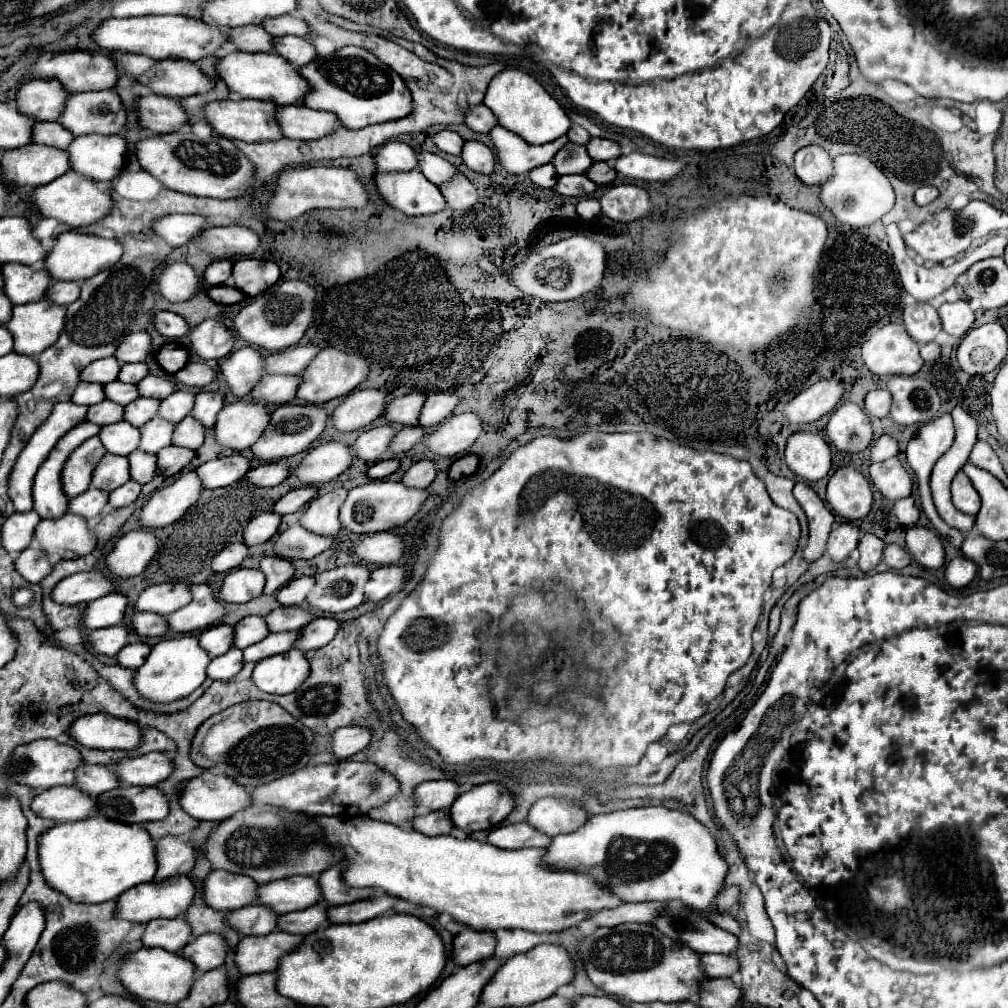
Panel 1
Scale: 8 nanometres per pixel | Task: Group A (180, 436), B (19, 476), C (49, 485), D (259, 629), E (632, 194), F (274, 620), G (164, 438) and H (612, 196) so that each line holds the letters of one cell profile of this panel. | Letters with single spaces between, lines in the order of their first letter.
A
B
C
D
E H
F
G

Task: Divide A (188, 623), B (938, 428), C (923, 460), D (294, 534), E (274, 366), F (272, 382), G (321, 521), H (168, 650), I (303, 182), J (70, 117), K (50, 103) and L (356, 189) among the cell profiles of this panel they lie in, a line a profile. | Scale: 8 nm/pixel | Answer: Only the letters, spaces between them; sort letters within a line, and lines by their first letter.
A
B C
D
E
F
G
H
I L
J
K

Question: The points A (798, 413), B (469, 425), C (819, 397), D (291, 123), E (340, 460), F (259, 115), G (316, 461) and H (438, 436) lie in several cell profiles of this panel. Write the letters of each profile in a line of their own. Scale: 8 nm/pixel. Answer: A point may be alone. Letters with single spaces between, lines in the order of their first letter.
A C
B H
D
E G
F

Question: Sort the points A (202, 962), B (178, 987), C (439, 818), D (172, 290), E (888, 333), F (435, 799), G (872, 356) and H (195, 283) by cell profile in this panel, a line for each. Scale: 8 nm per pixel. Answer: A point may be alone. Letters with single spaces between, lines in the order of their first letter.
A
B
C
D H
E G
F

